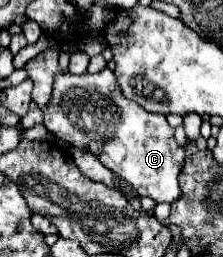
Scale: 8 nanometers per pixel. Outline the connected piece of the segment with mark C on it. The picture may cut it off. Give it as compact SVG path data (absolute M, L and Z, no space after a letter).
M109 68L99 74L81 74L73 76L69 72L57 72L53 94L49 104L41 108L45 118L45 128L59 140L75 148L97 148L93 152L101 164L127 180L139 196L151 196L155 202L173 204L181 196L179 174L185 160L185 150L175 142L173 128L167 124L165 116L149 114L135 102L129 102L115 82L115 100L113 100L113 82L115 76Z

